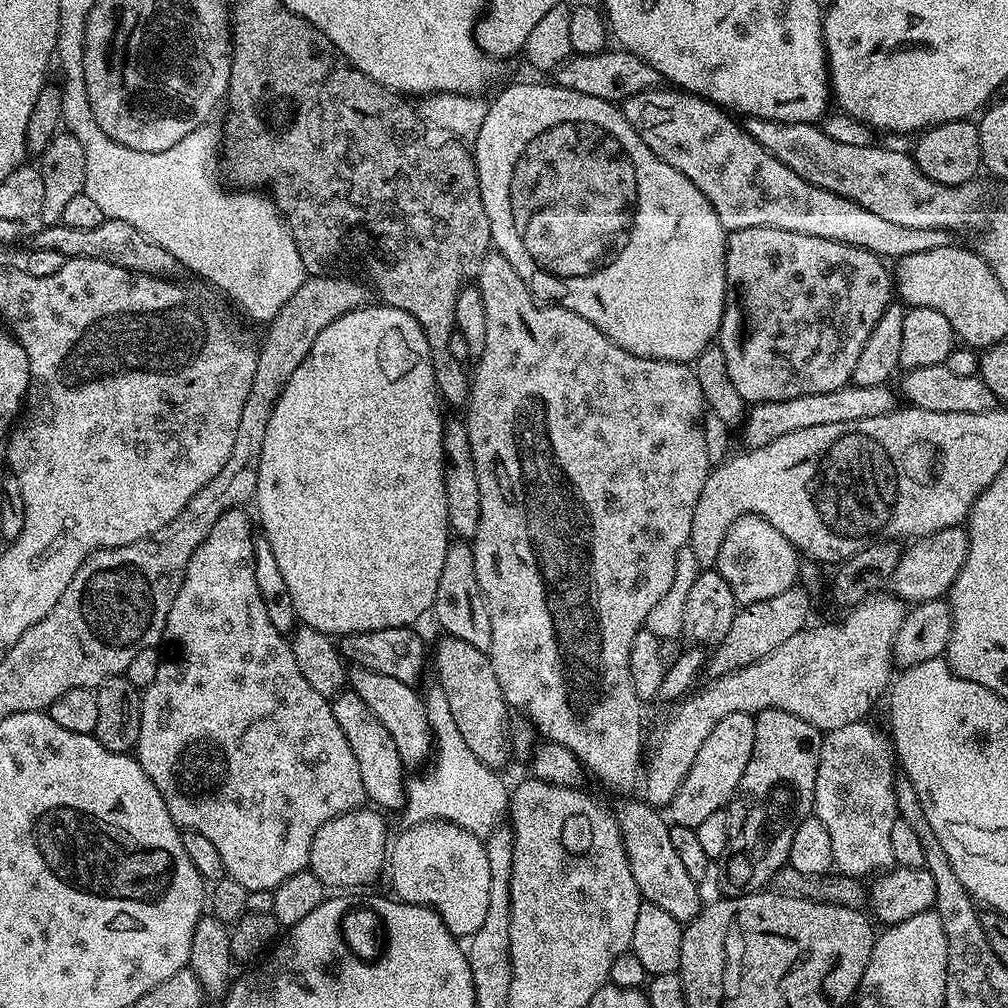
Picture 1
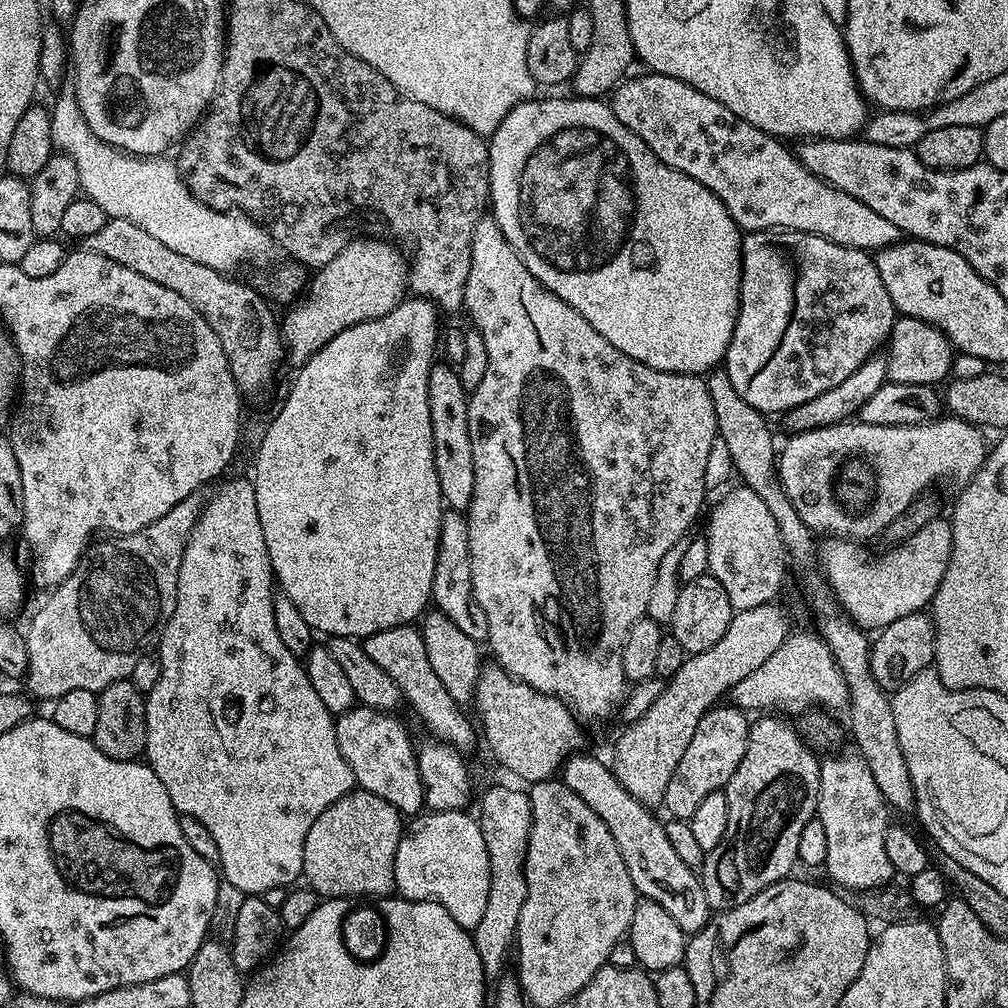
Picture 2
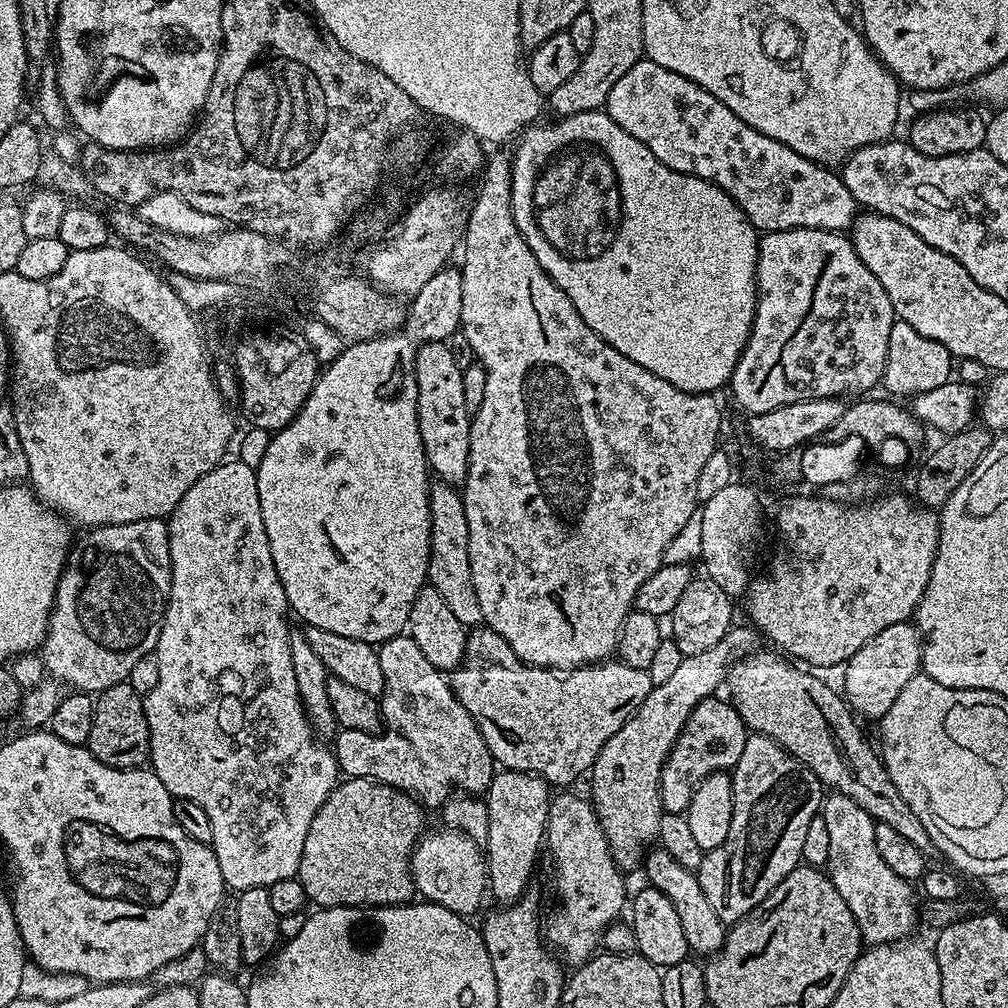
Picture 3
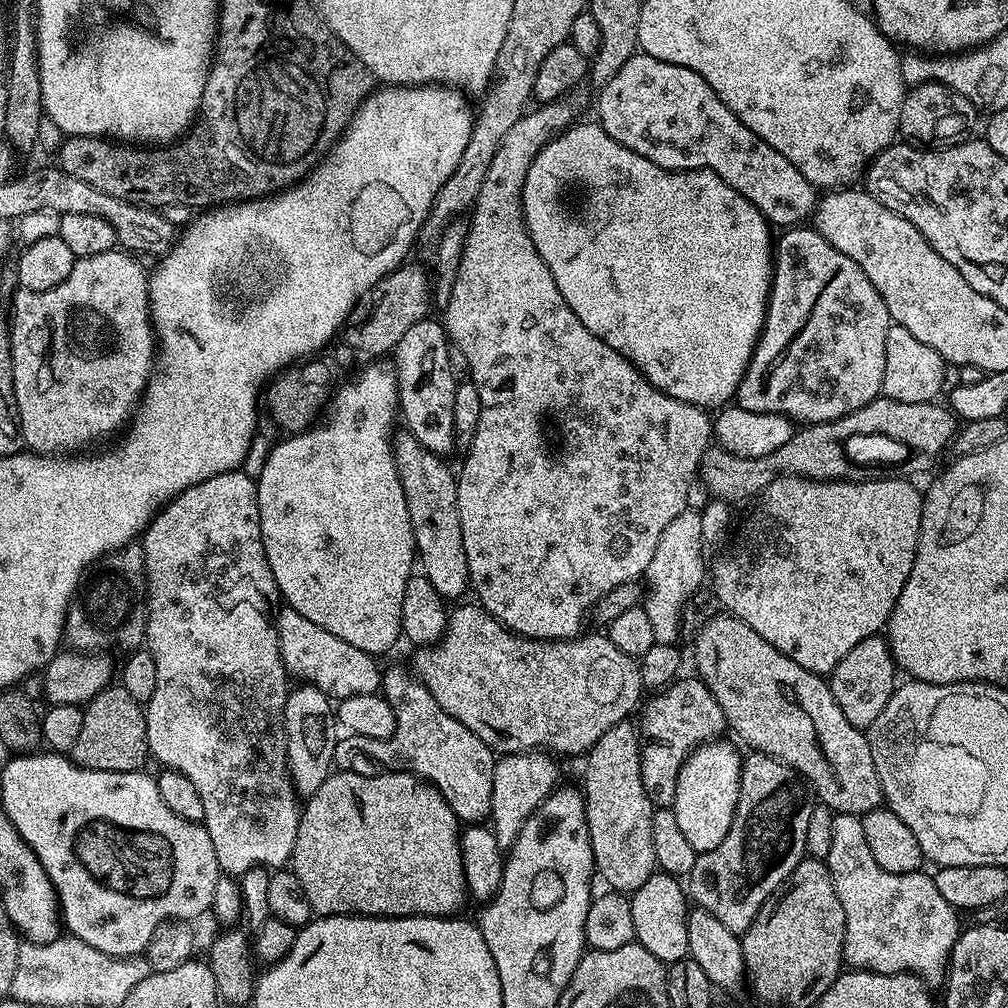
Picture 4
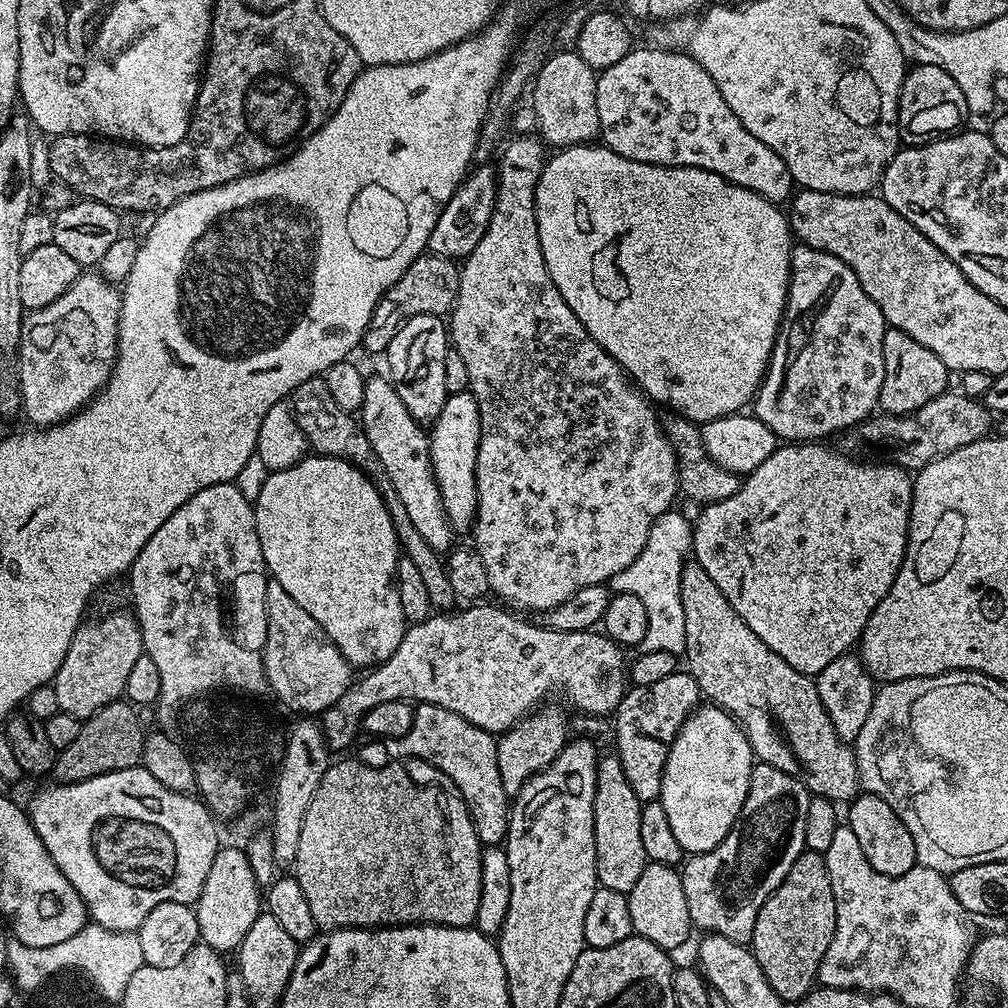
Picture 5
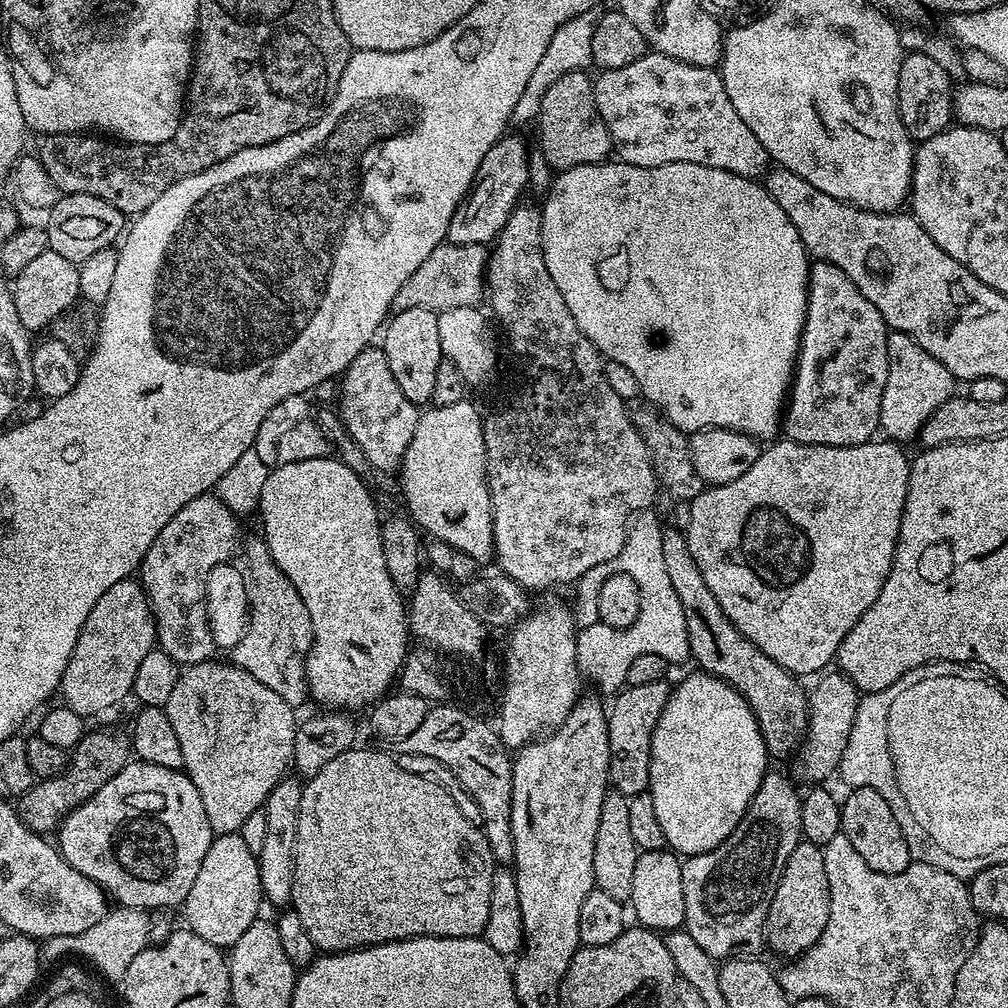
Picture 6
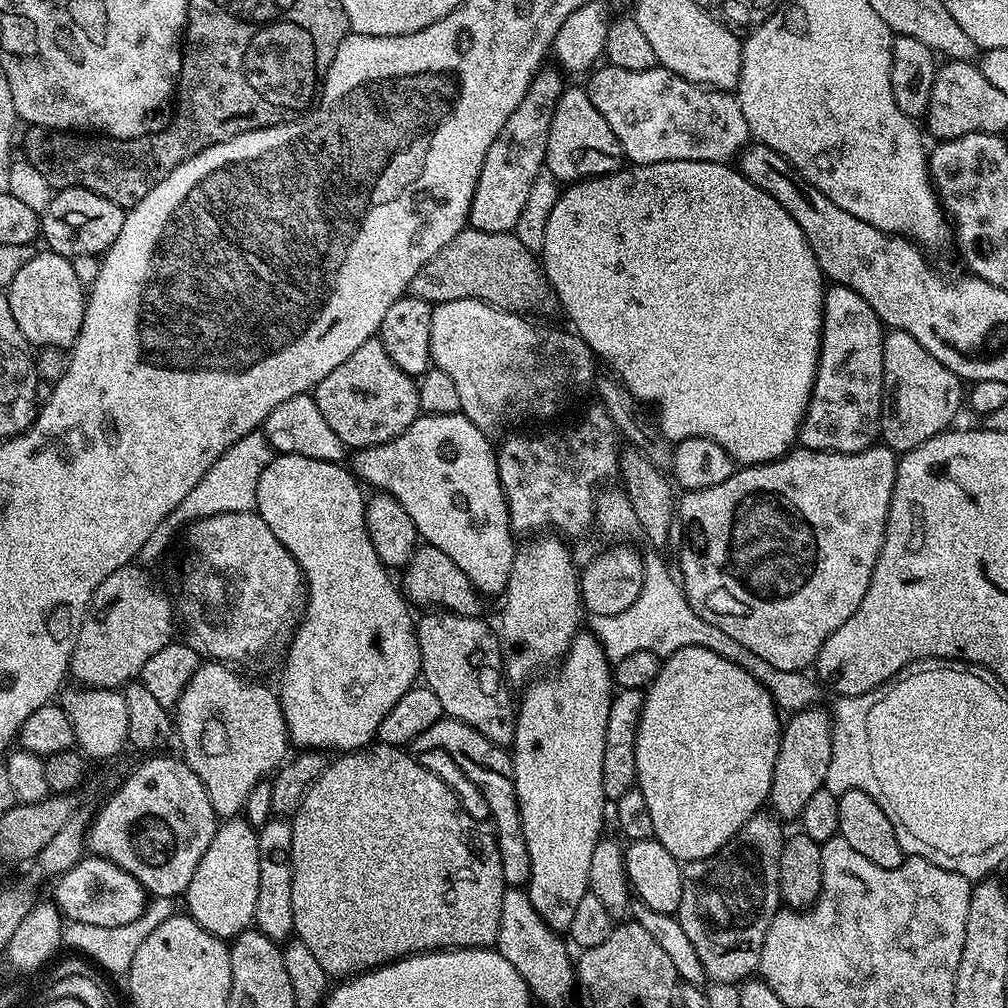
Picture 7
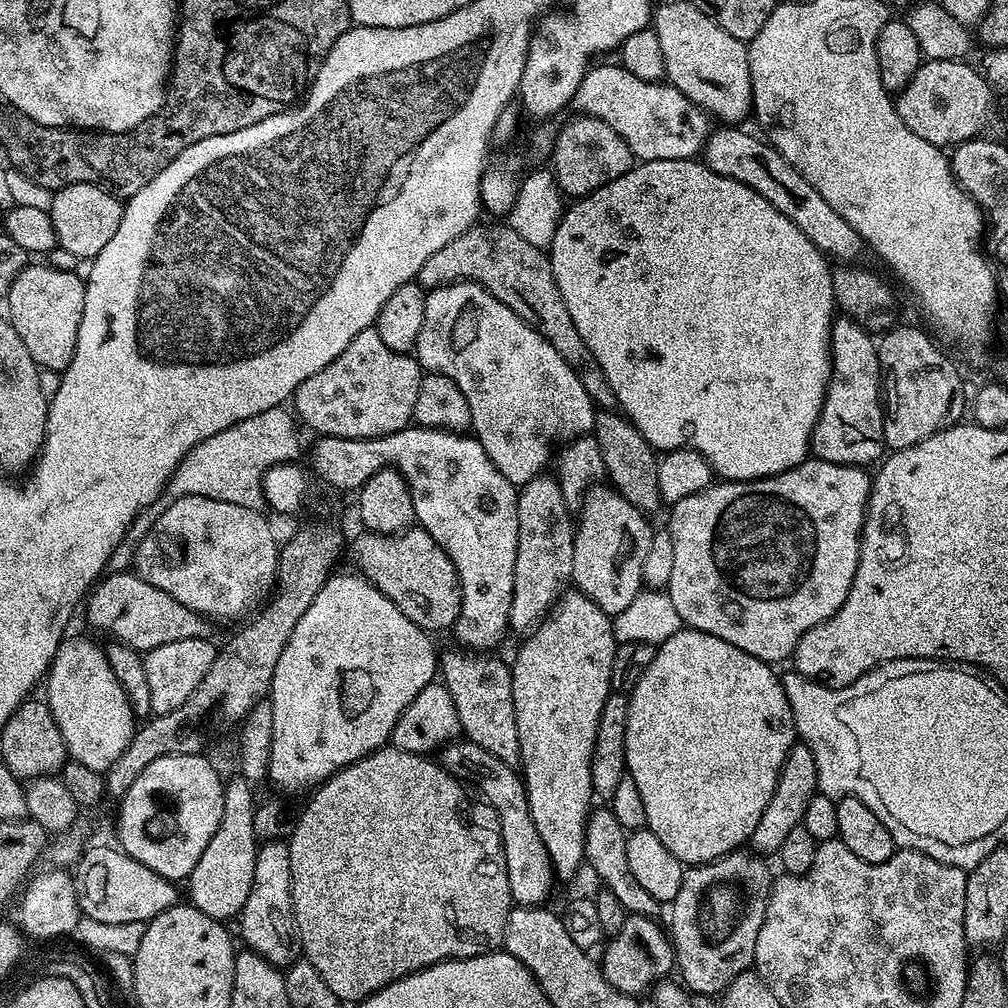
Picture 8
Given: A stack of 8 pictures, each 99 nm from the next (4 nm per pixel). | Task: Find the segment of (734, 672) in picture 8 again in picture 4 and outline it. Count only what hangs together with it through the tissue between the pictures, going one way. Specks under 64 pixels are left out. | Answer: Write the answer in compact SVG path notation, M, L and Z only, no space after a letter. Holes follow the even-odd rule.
M720 748L717 752L697 750L684 761L676 779L676 793L672 809L674 818L678 818L678 826L682 835L694 846L696 853L712 852L722 838L730 830L730 822L734 822L734 810L740 797L741 753L731 752L728 748Z

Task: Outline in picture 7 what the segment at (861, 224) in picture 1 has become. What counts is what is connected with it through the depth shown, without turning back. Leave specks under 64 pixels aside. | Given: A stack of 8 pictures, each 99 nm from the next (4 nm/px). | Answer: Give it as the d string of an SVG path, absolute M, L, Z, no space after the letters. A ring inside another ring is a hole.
M600 66L588 78L590 102L598 106L598 114L606 118L633 165L671 160L723 164L739 157L750 143L742 106L732 92L706 88L659 66L650 70Z

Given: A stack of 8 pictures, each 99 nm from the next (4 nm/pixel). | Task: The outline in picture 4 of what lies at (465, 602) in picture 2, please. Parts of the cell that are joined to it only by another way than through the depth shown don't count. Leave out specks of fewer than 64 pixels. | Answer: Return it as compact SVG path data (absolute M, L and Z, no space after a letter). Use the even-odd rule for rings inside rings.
M407 430L395 433L394 451L402 490L410 506L410 522L416 532L419 567L424 567L422 574L430 586L434 586L445 601L452 602L455 596L467 593L470 588L466 546L462 546L462 522L458 518L457 473L451 472L441 457L426 450Z

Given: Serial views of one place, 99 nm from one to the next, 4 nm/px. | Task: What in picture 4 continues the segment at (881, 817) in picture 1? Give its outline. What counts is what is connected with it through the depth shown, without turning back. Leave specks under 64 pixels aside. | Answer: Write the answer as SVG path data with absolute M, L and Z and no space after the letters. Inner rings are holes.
M843 814L834 815L834 838L830 842L830 854L827 858L827 866L830 870L830 878L834 882L834 890L838 894L838 902L842 902L842 910L844 911L844 955L843 959L848 960L853 969L867 970L870 972L887 972L895 974L898 972L910 972L913 976L920 977L925 984L929 986L943 985L948 970L948 959L952 953L952 946L957 936L962 931L962 923L958 917L957 909L950 906L950 902L946 902L946 898L942 898L942 894L938 894L938 886L935 879L931 875L926 874L927 871L911 872L910 874L890 874L890 870L882 870L882 866L878 866L878 862L874 862L874 854L870 854L870 846L866 846L866 833L862 831L862 819L858 816L846 816Z

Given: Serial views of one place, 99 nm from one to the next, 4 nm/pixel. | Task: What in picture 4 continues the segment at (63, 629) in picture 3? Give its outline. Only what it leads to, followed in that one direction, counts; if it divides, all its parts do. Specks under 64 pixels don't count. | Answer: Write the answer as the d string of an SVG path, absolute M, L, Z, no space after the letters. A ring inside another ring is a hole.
M139 543L107 552L84 573L68 613L64 634L69 649L104 654L117 648L121 654L135 652L148 635L148 576L144 573L144 549Z

